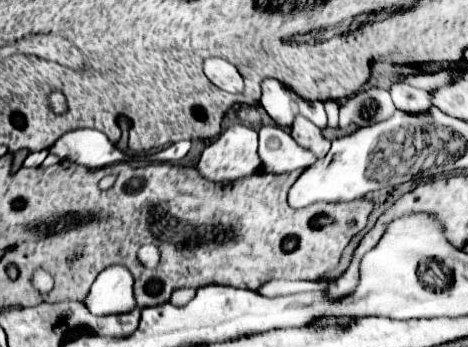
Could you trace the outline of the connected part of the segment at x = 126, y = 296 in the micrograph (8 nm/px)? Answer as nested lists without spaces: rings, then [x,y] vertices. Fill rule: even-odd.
[[[110,266],[98,274],[88,296],[82,300],[94,316],[126,314],[138,308],[134,298],[134,276],[126,266]]]

